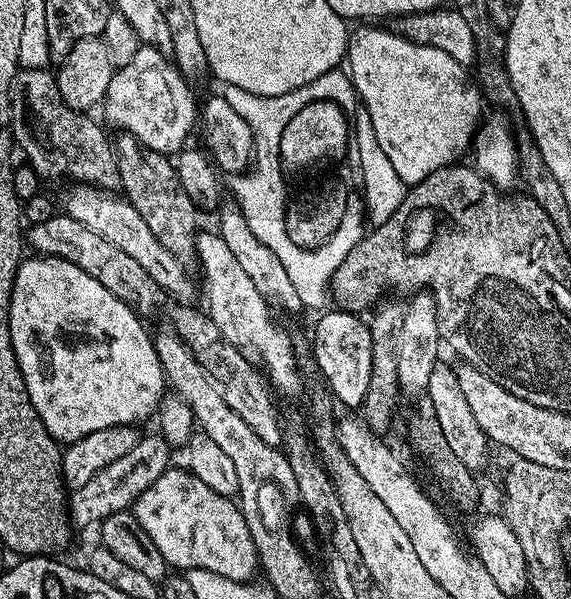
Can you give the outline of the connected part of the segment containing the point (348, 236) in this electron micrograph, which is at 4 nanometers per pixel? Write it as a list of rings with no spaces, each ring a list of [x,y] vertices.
[[[358,191],[347,192],[345,201],[344,216],[341,217],[340,225],[337,226],[332,238],[322,243],[318,247],[302,247],[296,245],[288,236],[287,231],[282,231],[282,239],[274,239],[274,243],[270,243],[270,239],[266,239],[264,245],[268,249],[272,249],[280,258],[284,269],[290,278],[290,282],[296,289],[296,294],[300,297],[300,301],[305,308],[320,307],[330,299],[330,281],[334,276],[336,269],[344,263],[344,258],[348,257],[352,249],[359,244],[363,236],[366,234],[366,204],[365,196]]]

